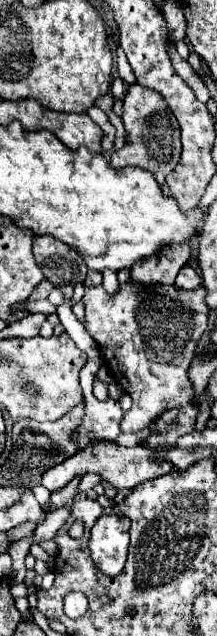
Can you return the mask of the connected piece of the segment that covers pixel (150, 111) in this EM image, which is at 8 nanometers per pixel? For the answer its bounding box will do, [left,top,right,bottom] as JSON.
[109,84,181,188]

